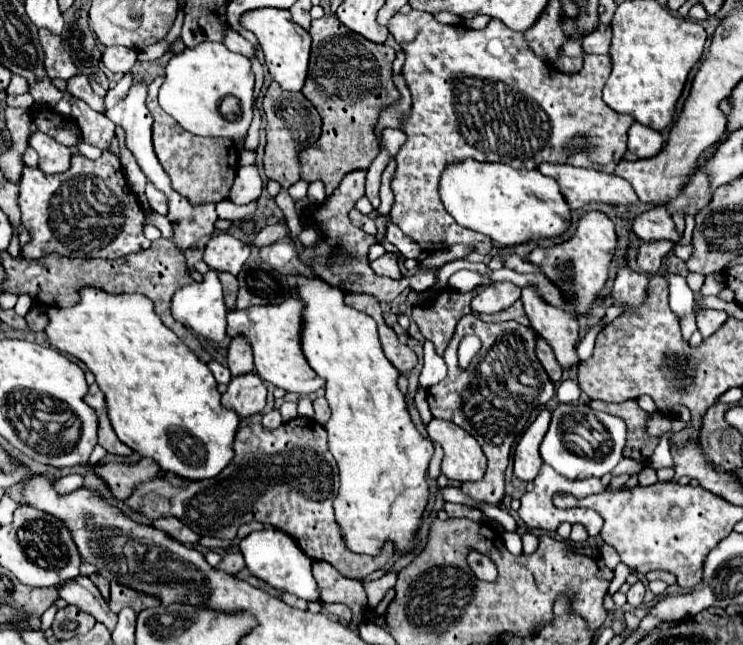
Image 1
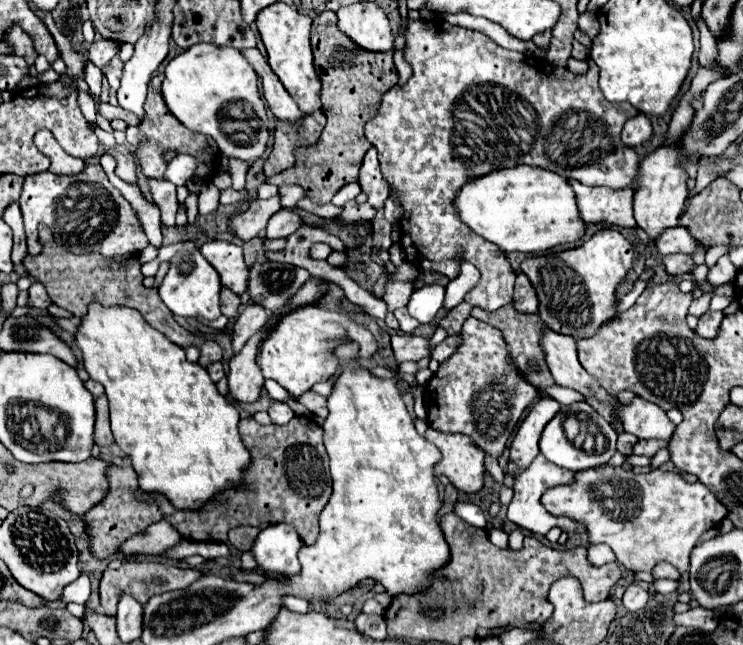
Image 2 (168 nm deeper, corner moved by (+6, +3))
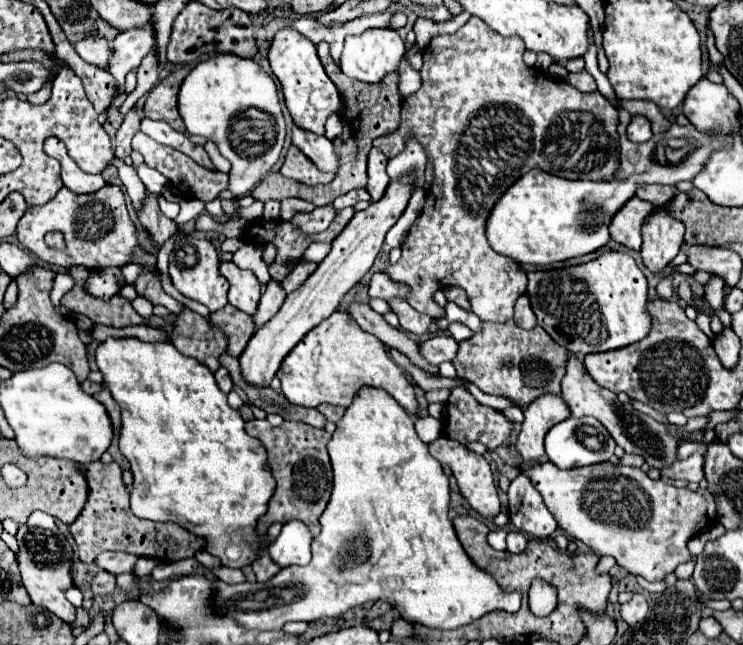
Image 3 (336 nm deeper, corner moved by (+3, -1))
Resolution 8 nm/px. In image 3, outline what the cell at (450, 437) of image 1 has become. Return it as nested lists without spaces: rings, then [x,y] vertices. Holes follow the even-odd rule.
[[[437,438],[433,444],[429,444],[429,452],[431,456],[435,456],[439,462],[443,464],[449,464],[451,466],[451,472],[457,480],[457,486],[461,490],[461,494],[467,498],[467,502],[487,520],[487,522],[493,522],[493,518],[501,512],[501,502],[499,502],[499,494],[497,494],[497,488],[495,488],[495,480],[493,480],[493,474],[491,474],[491,466],[489,462],[485,460],[485,456],[481,454],[475,454],[475,452],[469,452],[461,442],[457,440],[451,440],[451,438]]]

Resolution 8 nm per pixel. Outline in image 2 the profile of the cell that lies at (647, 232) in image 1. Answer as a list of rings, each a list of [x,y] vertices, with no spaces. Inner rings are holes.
[[[674,226],[674,228],[666,228],[660,232],[660,236],[656,238],[656,248],[662,256],[674,254],[674,252],[682,252],[690,256],[696,248],[696,240],[688,234],[684,226]]]

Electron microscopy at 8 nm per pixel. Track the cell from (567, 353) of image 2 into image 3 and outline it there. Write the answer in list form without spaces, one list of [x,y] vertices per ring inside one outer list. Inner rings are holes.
[[[573,354],[571,360],[567,362],[567,374],[563,378],[563,400],[567,402],[567,406],[571,408],[571,414],[581,418],[581,416],[593,416],[597,418],[613,436],[613,440],[627,452],[627,454],[639,454],[645,458],[645,462],[649,464],[649,468],[669,468],[673,466],[673,462],[677,462],[677,448],[681,444],[679,438],[671,436],[667,432],[667,428],[655,420],[651,420],[649,416],[643,416],[643,412],[635,412],[635,408],[631,404],[621,404],[617,400],[617,394],[613,394],[611,390],[599,388],[589,374],[585,372],[583,364],[577,360],[577,356]]]

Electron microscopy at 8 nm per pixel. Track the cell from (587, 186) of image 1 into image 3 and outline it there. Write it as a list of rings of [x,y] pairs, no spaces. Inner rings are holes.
[[[637,196],[631,198],[625,208],[613,218],[611,222],[611,238],[631,250],[641,248],[641,226],[643,222],[655,212],[653,204],[639,200]]]

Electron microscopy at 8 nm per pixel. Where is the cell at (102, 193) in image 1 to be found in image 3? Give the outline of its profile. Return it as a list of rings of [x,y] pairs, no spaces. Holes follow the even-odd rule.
[[[107,184],[93,196],[71,194],[71,190],[61,188],[55,198],[43,206],[27,208],[25,216],[17,224],[17,240],[39,260],[59,266],[73,268],[85,266],[89,270],[107,268],[107,266],[125,266],[133,248],[137,246],[137,230],[129,218],[125,196],[119,186]],[[47,232],[61,232],[65,238],[63,250],[53,250],[45,244]]]

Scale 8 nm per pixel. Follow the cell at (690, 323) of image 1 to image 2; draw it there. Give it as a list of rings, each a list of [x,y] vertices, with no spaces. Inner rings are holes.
[[[702,294],[700,298],[692,300],[692,304],[690,304],[690,308],[688,308],[688,314],[692,314],[692,316],[702,316],[702,314],[708,310],[708,300],[710,300],[710,298],[712,298],[710,294]]]

